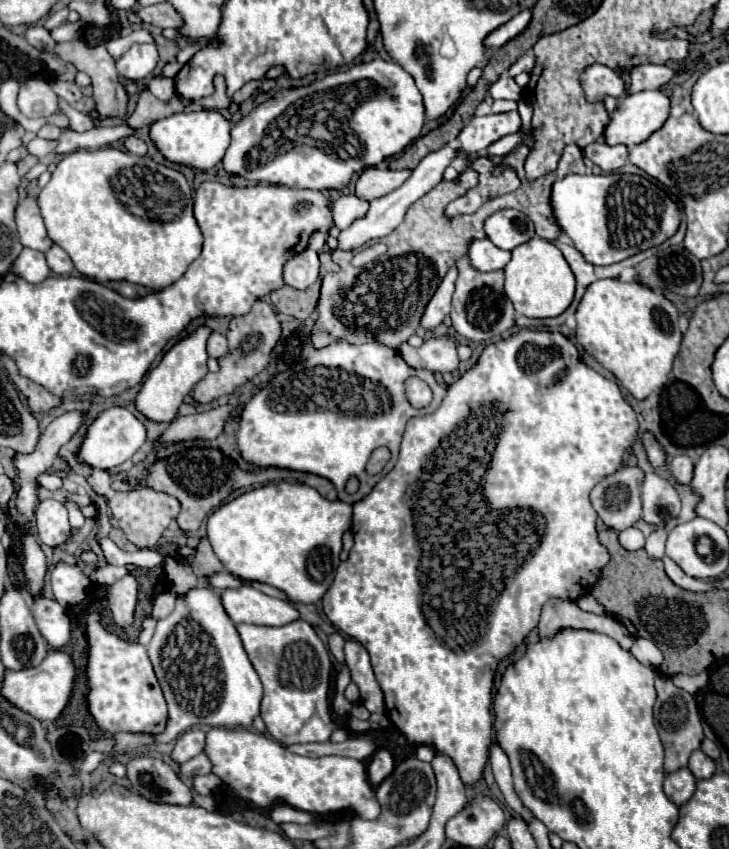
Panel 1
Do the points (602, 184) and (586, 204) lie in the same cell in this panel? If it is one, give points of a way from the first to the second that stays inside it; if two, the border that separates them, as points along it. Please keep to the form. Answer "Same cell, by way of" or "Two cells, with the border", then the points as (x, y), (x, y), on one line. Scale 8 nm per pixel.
Same cell, by way of (588, 190)

